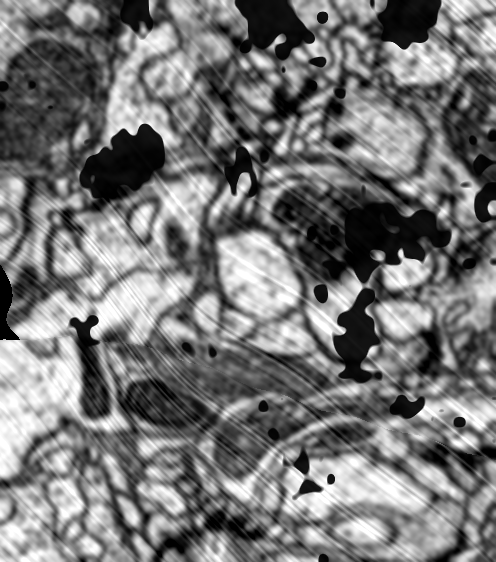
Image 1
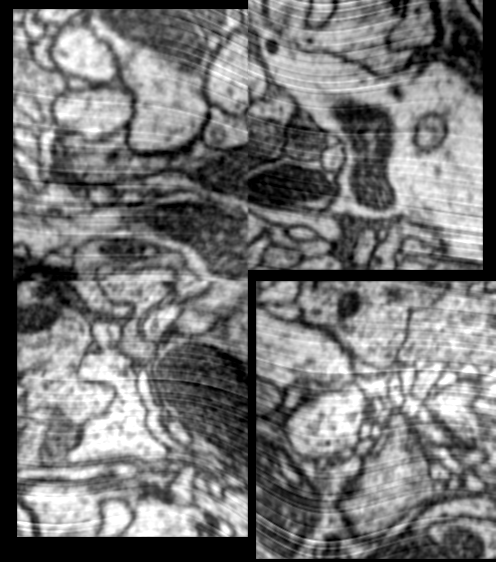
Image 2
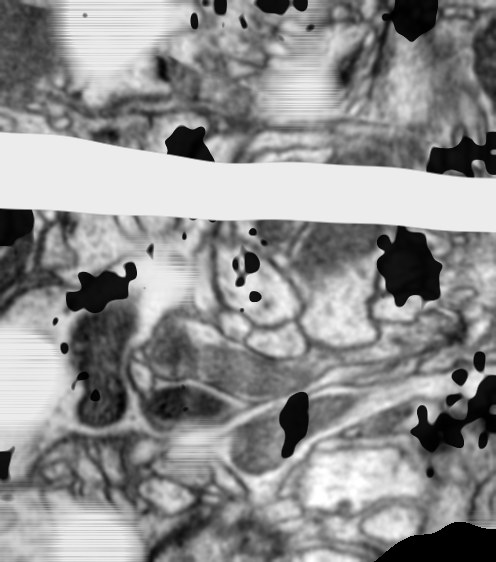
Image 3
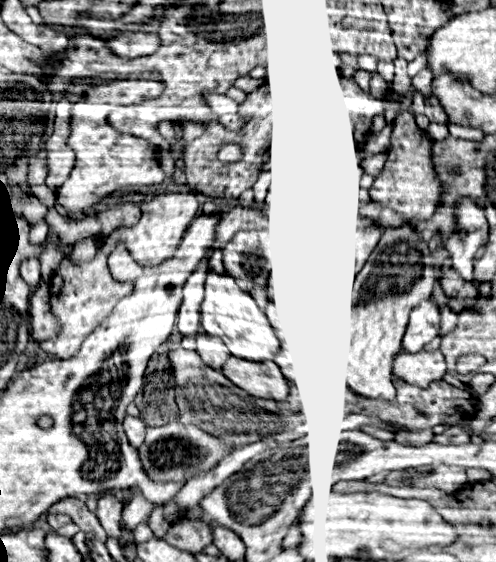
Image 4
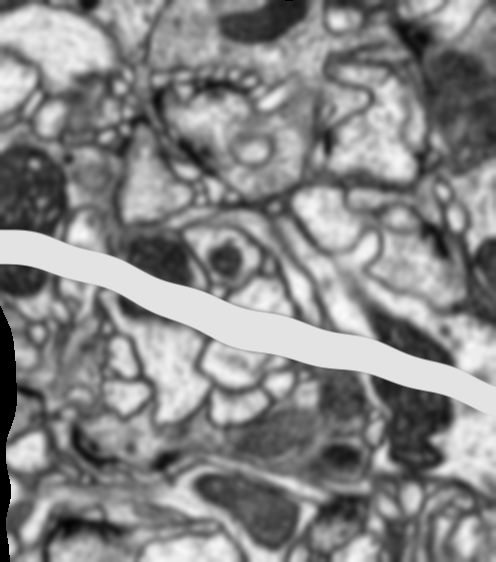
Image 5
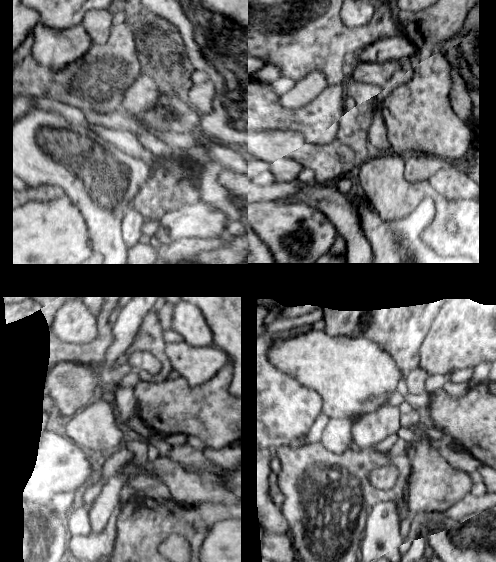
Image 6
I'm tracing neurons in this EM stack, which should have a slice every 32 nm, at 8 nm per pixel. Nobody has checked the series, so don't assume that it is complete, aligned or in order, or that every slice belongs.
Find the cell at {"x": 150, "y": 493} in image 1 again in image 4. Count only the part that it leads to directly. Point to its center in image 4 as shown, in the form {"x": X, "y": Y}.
{"x": 160, "y": 561}

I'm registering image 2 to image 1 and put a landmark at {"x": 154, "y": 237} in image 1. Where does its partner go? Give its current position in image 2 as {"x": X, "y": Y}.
{"x": 305, "y": 15}

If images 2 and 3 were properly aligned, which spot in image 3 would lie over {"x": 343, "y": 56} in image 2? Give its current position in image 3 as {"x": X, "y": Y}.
{"x": 111, "y": 264}

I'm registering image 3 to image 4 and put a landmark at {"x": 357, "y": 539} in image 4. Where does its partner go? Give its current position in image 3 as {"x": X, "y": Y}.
{"x": 338, "y": 494}

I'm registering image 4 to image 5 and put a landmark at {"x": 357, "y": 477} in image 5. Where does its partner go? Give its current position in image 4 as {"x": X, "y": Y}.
{"x": 156, "y": 479}

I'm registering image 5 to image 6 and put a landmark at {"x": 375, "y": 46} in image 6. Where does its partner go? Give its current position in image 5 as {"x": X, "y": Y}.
{"x": 366, "y": 49}

